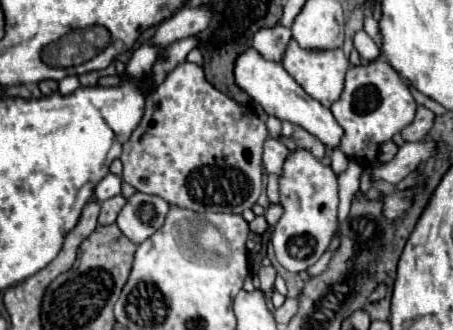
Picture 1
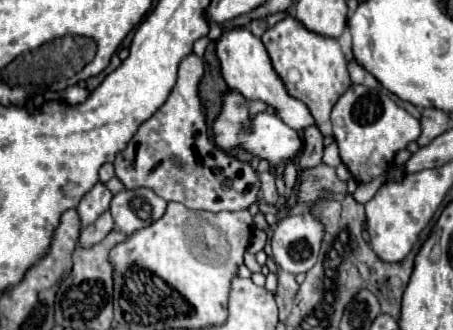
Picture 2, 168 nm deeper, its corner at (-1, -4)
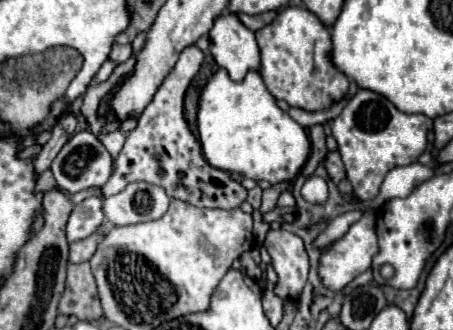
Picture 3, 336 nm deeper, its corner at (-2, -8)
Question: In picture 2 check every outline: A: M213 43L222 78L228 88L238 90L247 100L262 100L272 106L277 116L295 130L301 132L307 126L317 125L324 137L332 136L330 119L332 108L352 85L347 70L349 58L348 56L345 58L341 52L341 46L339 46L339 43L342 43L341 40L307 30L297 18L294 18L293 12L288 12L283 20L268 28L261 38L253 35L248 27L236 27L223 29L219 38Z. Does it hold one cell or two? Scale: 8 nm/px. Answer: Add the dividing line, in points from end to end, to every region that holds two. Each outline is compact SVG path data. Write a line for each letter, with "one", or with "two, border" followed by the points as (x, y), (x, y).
A: two, border (260, 38), (270, 59), (271, 68), (282, 82), (283, 87), (308, 109), (315, 124)

